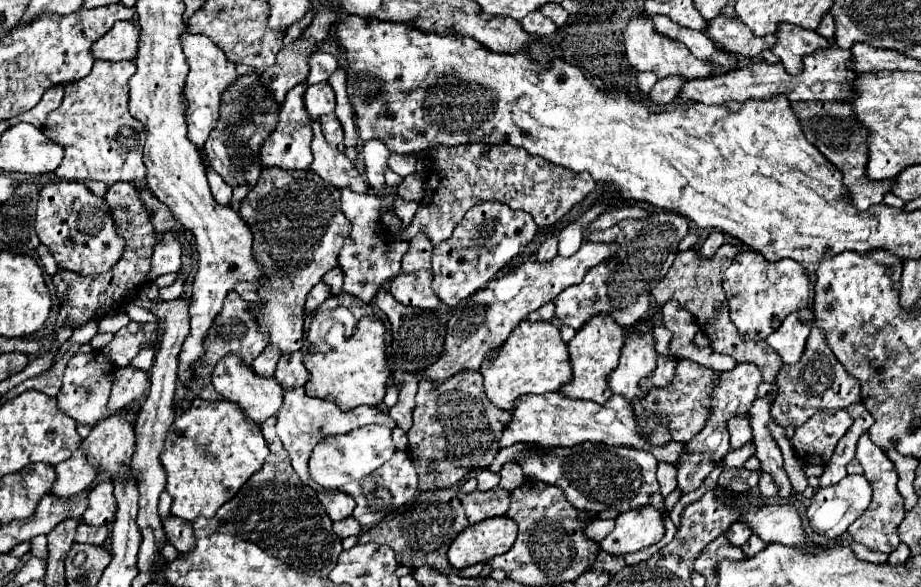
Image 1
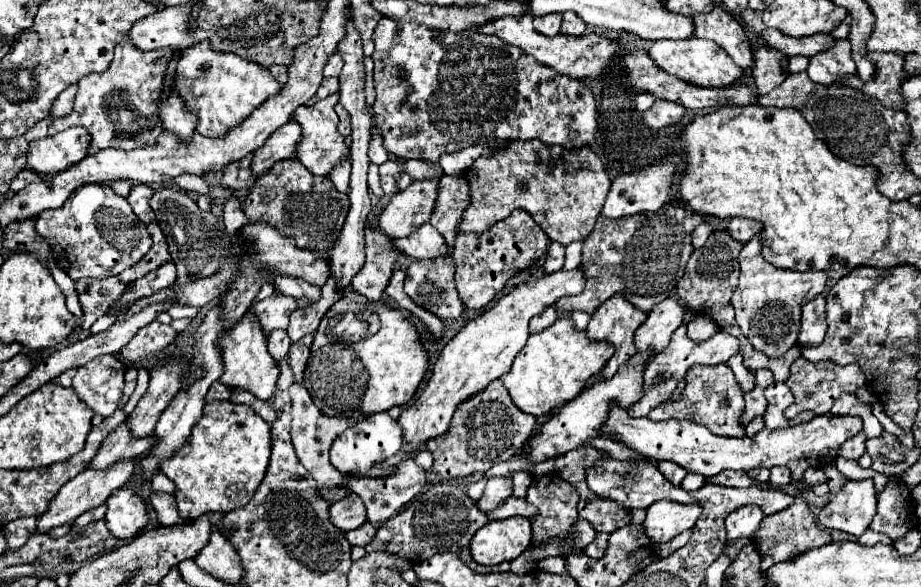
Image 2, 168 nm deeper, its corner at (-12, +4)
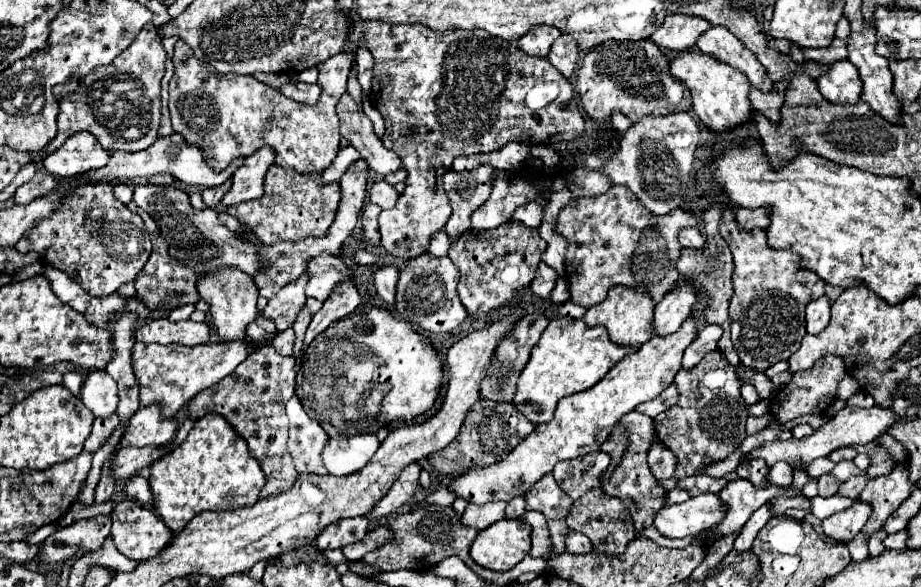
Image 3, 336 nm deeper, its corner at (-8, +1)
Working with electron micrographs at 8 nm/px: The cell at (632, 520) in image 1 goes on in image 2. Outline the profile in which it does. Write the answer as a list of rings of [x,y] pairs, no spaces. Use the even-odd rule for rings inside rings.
[[[657,501],[647,509],[645,517],[645,533],[655,543],[667,543],[679,533],[695,527],[695,521],[701,517],[699,503],[673,503],[673,501]]]

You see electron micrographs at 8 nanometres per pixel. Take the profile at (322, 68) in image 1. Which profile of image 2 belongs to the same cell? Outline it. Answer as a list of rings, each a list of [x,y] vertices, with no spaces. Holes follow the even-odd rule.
[[[333,53],[329,63],[323,69],[323,77],[337,77],[339,73],[341,73],[341,57],[337,57],[337,53]]]

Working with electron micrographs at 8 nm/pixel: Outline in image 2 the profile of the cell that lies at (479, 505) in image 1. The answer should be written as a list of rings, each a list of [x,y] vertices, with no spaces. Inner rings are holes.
[[[507,499],[501,507],[497,507],[489,519],[507,519],[507,517],[513,517],[513,515],[521,515],[521,517],[527,517],[527,519],[533,519],[537,517],[537,507],[533,507],[531,503],[527,503],[525,499]]]

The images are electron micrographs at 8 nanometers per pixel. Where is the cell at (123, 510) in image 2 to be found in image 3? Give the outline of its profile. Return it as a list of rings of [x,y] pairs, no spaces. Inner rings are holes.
[[[123,500],[115,506],[115,510],[111,512],[111,520],[113,520],[113,528],[111,528],[111,536],[113,542],[117,546],[117,550],[121,554],[125,554],[131,560],[145,560],[145,558],[153,558],[157,556],[169,542],[169,538],[173,538],[173,532],[163,524],[163,520],[147,506],[139,504],[135,500]]]

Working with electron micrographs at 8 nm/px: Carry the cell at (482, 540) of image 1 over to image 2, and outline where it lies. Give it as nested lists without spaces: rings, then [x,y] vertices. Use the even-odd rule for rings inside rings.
[[[509,517],[505,521],[489,521],[471,539],[471,555],[481,565],[499,565],[513,561],[531,545],[531,521],[525,517]]]

